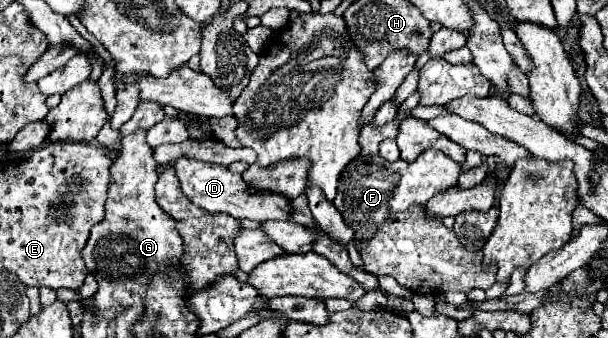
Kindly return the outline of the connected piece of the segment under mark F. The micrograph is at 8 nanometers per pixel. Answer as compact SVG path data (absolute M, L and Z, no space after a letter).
M438 149L422 151L412 163L406 163L402 159L390 163L380 155L360 153L344 167L338 181L334 205L342 213L344 221L356 231L356 235L372 235L378 229L378 223L382 223L388 213L406 211L412 203L424 205L436 193L446 191L450 185L458 183L460 169L460 163L454 163Z

